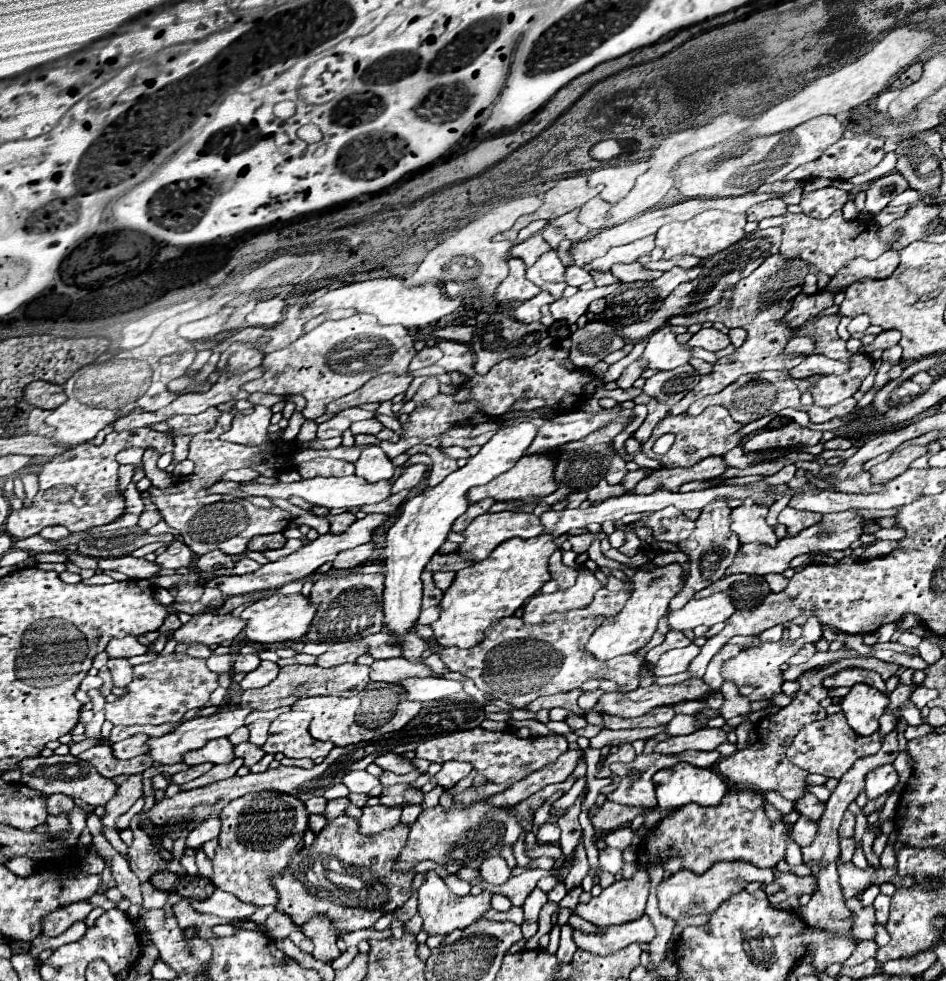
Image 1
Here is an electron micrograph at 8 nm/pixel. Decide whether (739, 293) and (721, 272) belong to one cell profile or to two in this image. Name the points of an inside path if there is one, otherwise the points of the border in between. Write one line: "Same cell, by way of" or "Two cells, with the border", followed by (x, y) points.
Two cells, with the border (669, 325), (672, 316), (688, 315), (716, 306), (723, 298), (724, 290), (752, 274), (760, 264), (766, 261), (766, 258), (779, 253)

